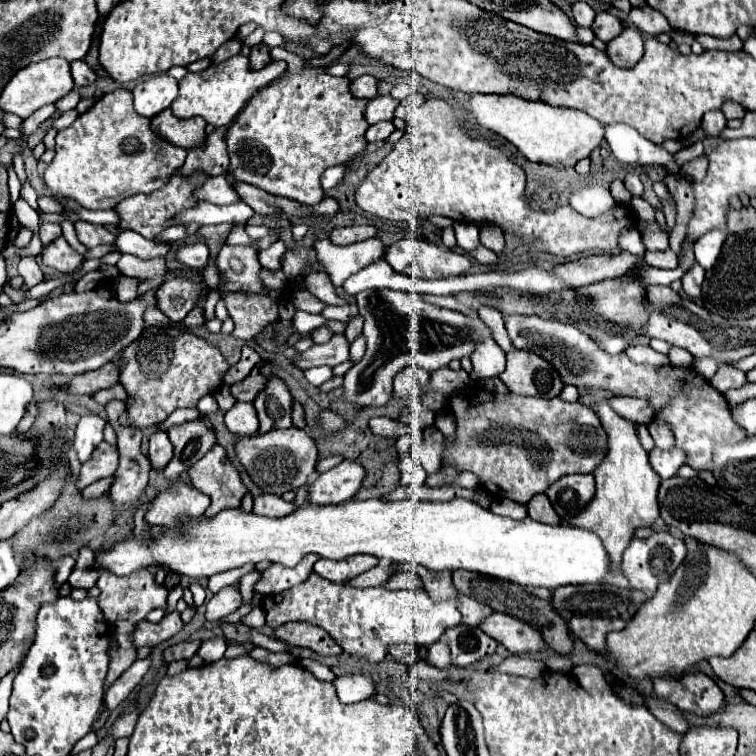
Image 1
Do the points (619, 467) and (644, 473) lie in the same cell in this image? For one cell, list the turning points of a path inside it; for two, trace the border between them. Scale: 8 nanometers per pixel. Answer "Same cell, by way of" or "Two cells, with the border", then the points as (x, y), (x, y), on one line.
Same cell, by way of (631, 472)

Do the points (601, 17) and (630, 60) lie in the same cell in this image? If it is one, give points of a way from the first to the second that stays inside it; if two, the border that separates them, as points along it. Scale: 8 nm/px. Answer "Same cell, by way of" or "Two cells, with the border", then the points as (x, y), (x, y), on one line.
Two cells, with the border (607, 43), (610, 42), (610, 40), (616, 38), (616, 36), (619, 36), (622, 33), (622, 30), (626, 27), (626, 25)

